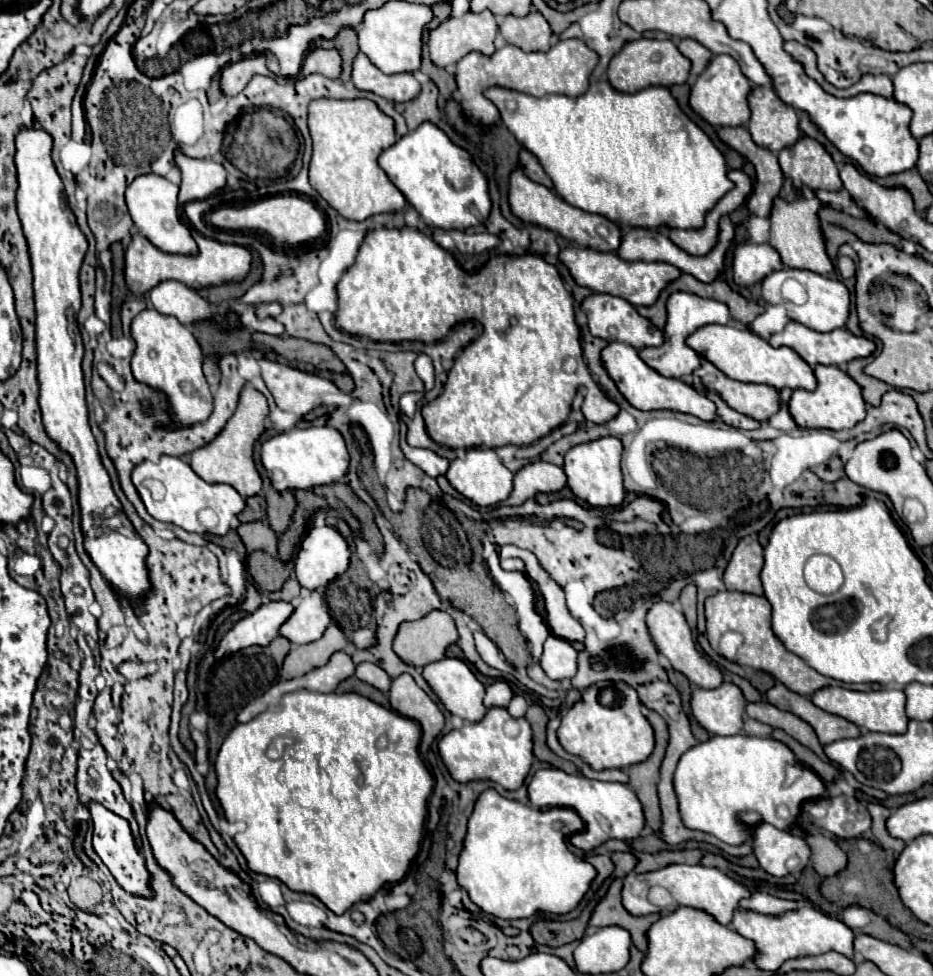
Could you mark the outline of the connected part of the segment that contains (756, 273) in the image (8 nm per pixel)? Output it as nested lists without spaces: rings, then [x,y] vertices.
[[[743,243],[735,249],[733,279],[737,285],[749,287],[753,283],[761,283],[769,273],[783,267],[779,253],[769,243]]]

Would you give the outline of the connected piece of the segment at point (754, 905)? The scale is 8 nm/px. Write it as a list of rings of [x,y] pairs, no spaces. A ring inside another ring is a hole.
[[[753,893],[751,897],[741,901],[741,907],[747,911],[755,911],[761,915],[773,915],[773,917],[781,917],[787,911],[793,911],[799,907],[797,901],[787,901],[787,899],[777,899],[769,893]]]

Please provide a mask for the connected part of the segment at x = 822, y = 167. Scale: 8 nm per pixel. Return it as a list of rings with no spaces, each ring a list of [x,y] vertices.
[[[801,137],[793,147],[783,149],[779,153],[779,165],[783,175],[795,181],[795,187],[805,185],[813,191],[843,189],[835,161],[827,153],[827,149],[811,137]]]

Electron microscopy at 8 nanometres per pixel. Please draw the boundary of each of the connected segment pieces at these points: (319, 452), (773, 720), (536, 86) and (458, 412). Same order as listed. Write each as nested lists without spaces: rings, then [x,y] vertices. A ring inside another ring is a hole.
[[[307,427],[291,429],[275,435],[263,443],[261,461],[269,473],[275,491],[313,489],[317,485],[331,485],[345,477],[349,469],[349,453],[341,433],[333,427]]]
[[[767,701],[749,703],[747,705],[747,715],[761,721],[761,723],[767,723],[767,725],[771,725],[775,729],[783,729],[793,739],[797,739],[801,745],[809,747],[813,753],[817,753],[821,759],[825,759],[823,745],[819,743],[813,727],[809,723],[805,723],[801,717],[797,717],[797,715],[793,715],[789,711],[781,711],[781,709],[777,709],[775,705],[771,705]]]
[[[581,39],[559,41],[547,53],[525,53],[515,45],[505,45],[503,49],[497,49],[493,55],[471,51],[457,63],[455,71],[461,111],[469,123],[491,127],[497,115],[493,115],[493,105],[483,95],[489,87],[515,89],[533,97],[545,97],[553,93],[563,93],[569,97],[583,95],[589,87],[589,75],[597,61],[597,53],[593,53]]]
[[[409,227],[375,229],[363,239],[355,265],[351,265],[337,283],[337,297],[337,329],[357,337],[369,337],[371,341],[399,343],[417,339],[423,343],[435,343],[437,337],[445,337],[455,323],[483,319],[483,333],[455,359],[443,393],[423,407],[427,433],[443,447],[469,449],[483,445],[495,449],[503,445],[531,445],[565,423],[571,413],[571,401],[582,384],[587,387],[587,395],[581,411],[587,421],[607,423],[619,413],[619,405],[611,401],[591,379],[589,369],[581,359],[573,297],[565,289],[557,269],[541,255],[495,255],[493,261],[487,261],[477,273],[469,275],[457,265],[451,253],[421,231]],[[483,295],[488,295],[490,301],[487,305],[483,305]],[[567,357],[575,357],[579,361],[575,373],[565,373],[561,369]]]

